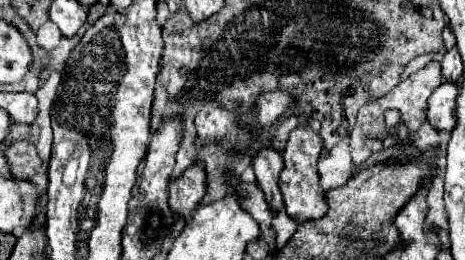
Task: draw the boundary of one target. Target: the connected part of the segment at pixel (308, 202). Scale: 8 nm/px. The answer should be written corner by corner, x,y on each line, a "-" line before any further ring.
294,129
290,133
286,151
284,151
284,169
280,173
280,191
284,197
284,205
286,205
286,213
292,221
306,223
306,221
314,221
324,217
324,213
328,211
328,203
324,199
326,191
320,187
320,175
318,175
318,159
320,153
324,149
324,141
318,133
310,131
310,129

